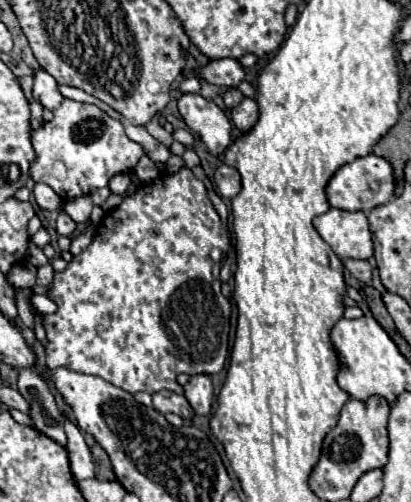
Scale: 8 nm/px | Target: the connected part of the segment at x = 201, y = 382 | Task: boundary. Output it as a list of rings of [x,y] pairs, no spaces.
[[[205,374],[191,376],[191,380],[183,388],[185,388],[185,398],[191,404],[193,412],[197,416],[209,416],[213,406],[213,384],[209,376]]]

